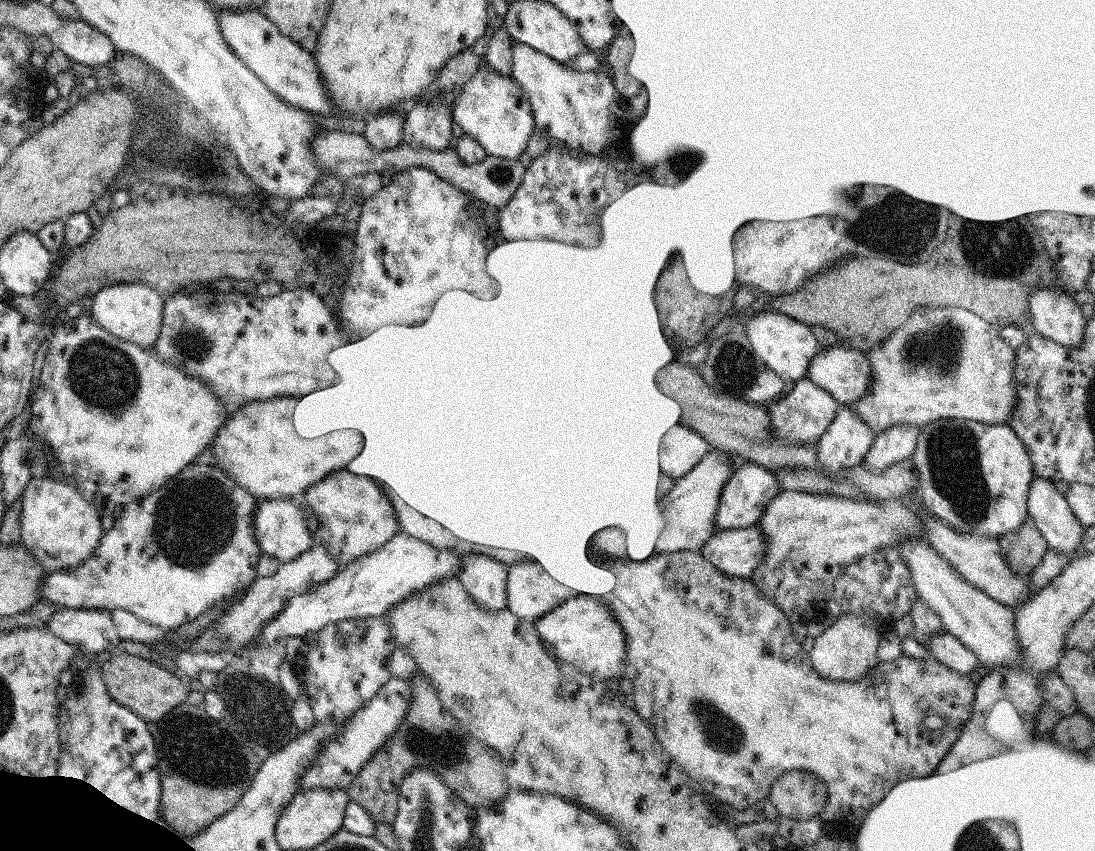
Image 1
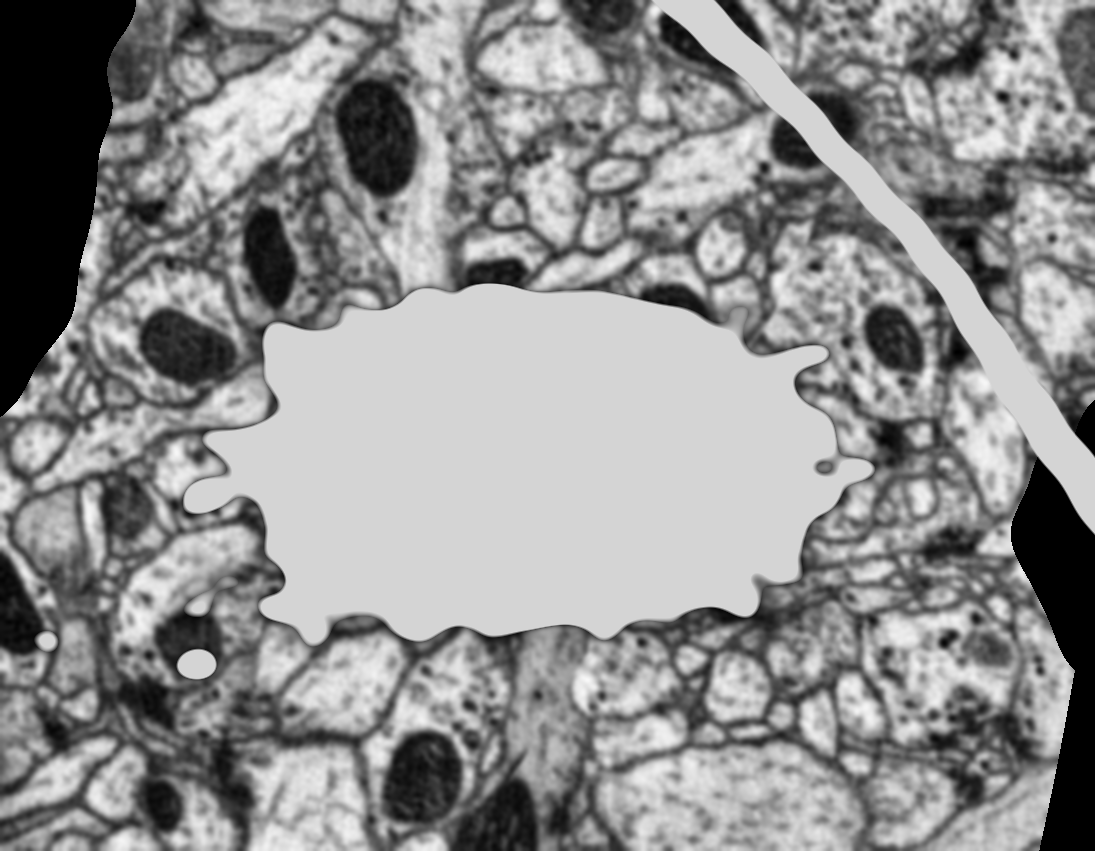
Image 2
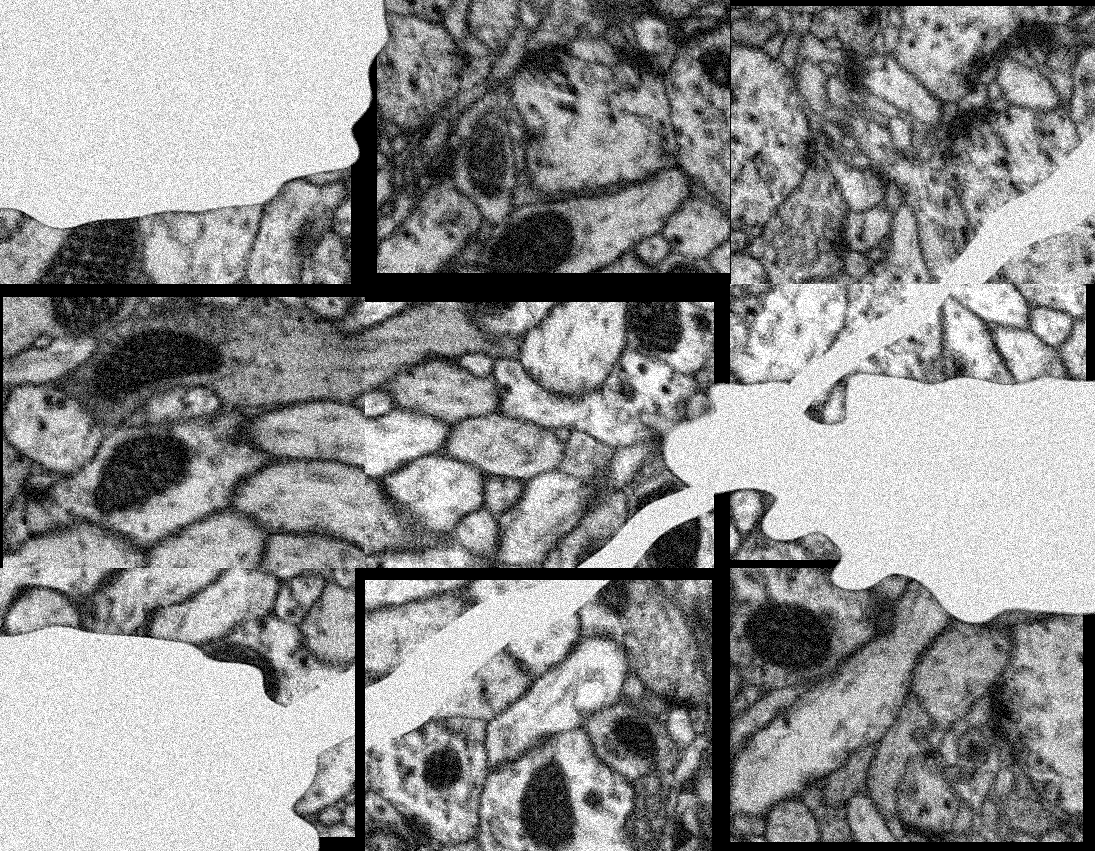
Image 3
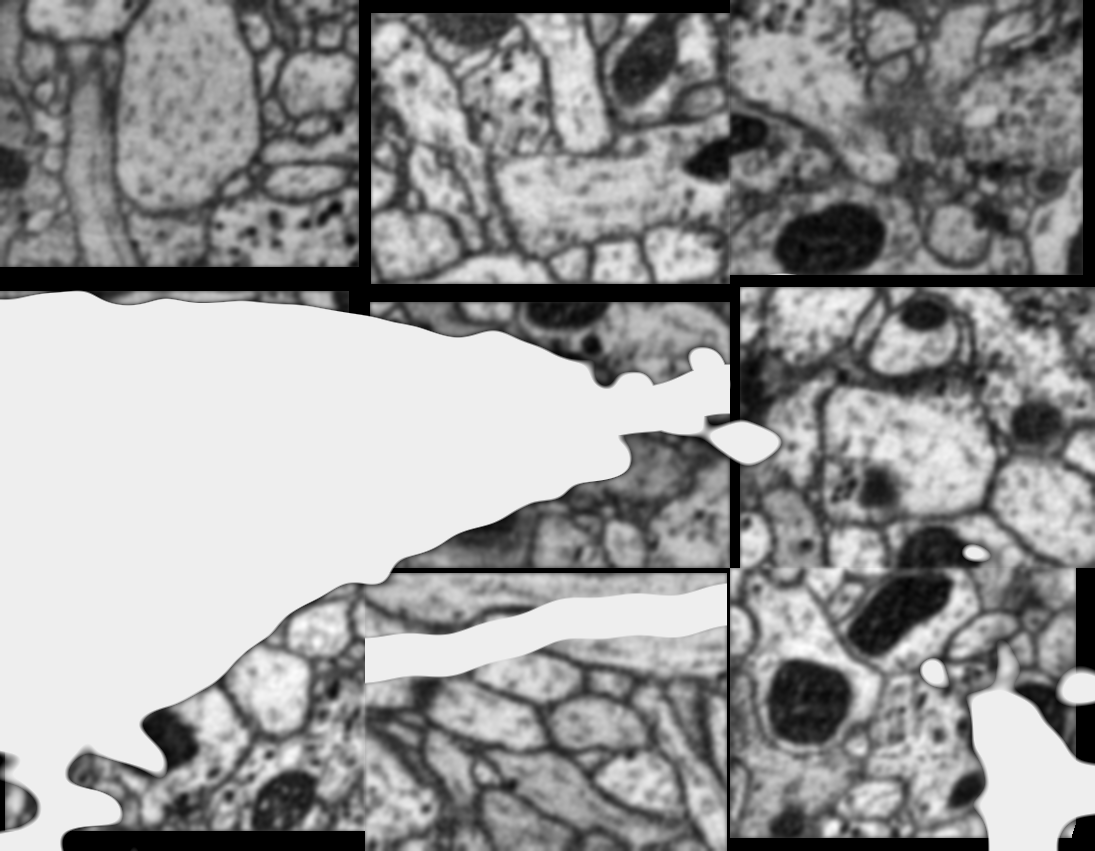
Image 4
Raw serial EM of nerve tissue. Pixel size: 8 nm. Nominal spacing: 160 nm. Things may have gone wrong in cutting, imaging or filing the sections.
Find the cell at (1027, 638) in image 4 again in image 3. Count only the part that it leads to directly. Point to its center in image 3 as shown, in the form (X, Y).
(1054, 327)

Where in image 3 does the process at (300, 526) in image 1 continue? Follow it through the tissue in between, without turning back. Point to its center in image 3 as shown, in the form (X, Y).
(241, 594)

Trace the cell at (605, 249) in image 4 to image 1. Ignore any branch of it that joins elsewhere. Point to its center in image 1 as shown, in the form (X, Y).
(534, 589)

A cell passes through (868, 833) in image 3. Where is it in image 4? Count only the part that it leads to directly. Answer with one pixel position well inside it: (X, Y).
(1002, 31)

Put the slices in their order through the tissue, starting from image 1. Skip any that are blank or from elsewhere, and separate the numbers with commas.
1, 4, 2, 3

